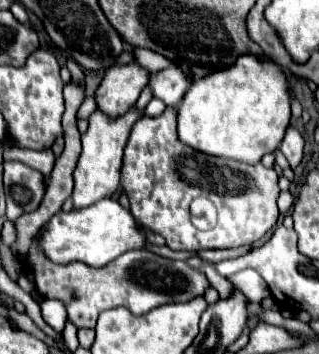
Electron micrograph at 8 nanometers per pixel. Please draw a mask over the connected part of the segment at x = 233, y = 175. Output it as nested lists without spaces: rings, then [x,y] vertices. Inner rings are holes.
[[[167,107],[157,117],[141,117],[131,131],[123,155],[121,185],[127,191],[135,221],[163,235],[167,247],[175,251],[231,249],[259,241],[279,217],[279,175],[263,163],[247,165],[199,153],[179,141],[175,125],[177,107]],[[199,195],[207,197],[219,213],[217,225],[209,231],[195,229],[189,219],[189,203]]]

